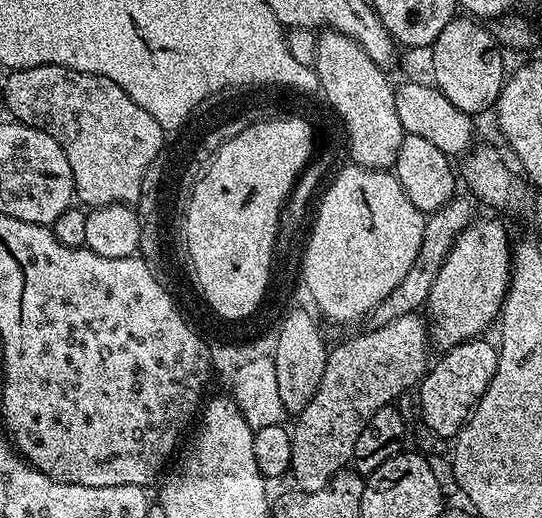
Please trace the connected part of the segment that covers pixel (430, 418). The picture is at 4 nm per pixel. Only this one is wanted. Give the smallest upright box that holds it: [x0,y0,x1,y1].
[418,336,500,440]

